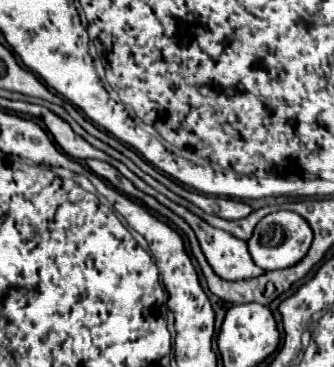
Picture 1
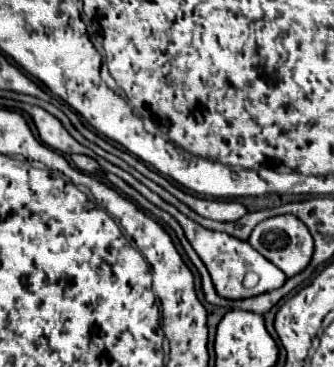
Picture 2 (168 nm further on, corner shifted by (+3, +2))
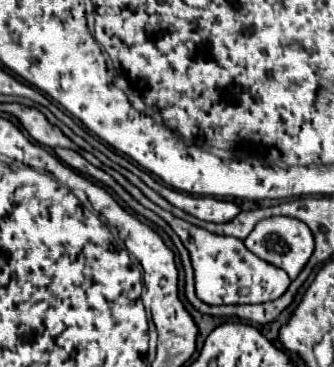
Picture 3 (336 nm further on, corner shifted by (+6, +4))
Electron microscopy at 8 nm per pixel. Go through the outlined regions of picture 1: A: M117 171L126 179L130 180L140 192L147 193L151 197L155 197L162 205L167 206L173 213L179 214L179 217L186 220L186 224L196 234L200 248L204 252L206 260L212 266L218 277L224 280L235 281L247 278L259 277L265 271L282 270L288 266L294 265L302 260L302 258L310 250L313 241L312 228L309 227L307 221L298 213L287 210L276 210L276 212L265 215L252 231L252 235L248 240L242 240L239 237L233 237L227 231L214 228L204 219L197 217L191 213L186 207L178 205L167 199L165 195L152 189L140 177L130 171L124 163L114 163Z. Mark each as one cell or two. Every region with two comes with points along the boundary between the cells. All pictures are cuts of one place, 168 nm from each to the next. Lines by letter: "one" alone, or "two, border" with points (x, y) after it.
A: two, border (247, 240), (246, 245), (251, 259), (264, 271)

